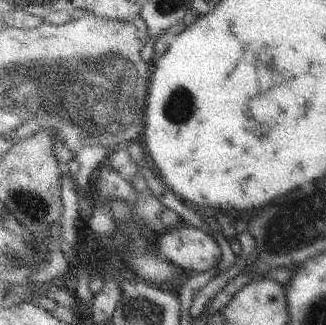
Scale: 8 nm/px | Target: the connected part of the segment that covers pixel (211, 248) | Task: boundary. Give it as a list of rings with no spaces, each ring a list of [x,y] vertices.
[[[186,225],[158,237],[157,247],[163,257],[194,274],[218,268],[224,258],[222,246],[210,234]]]

